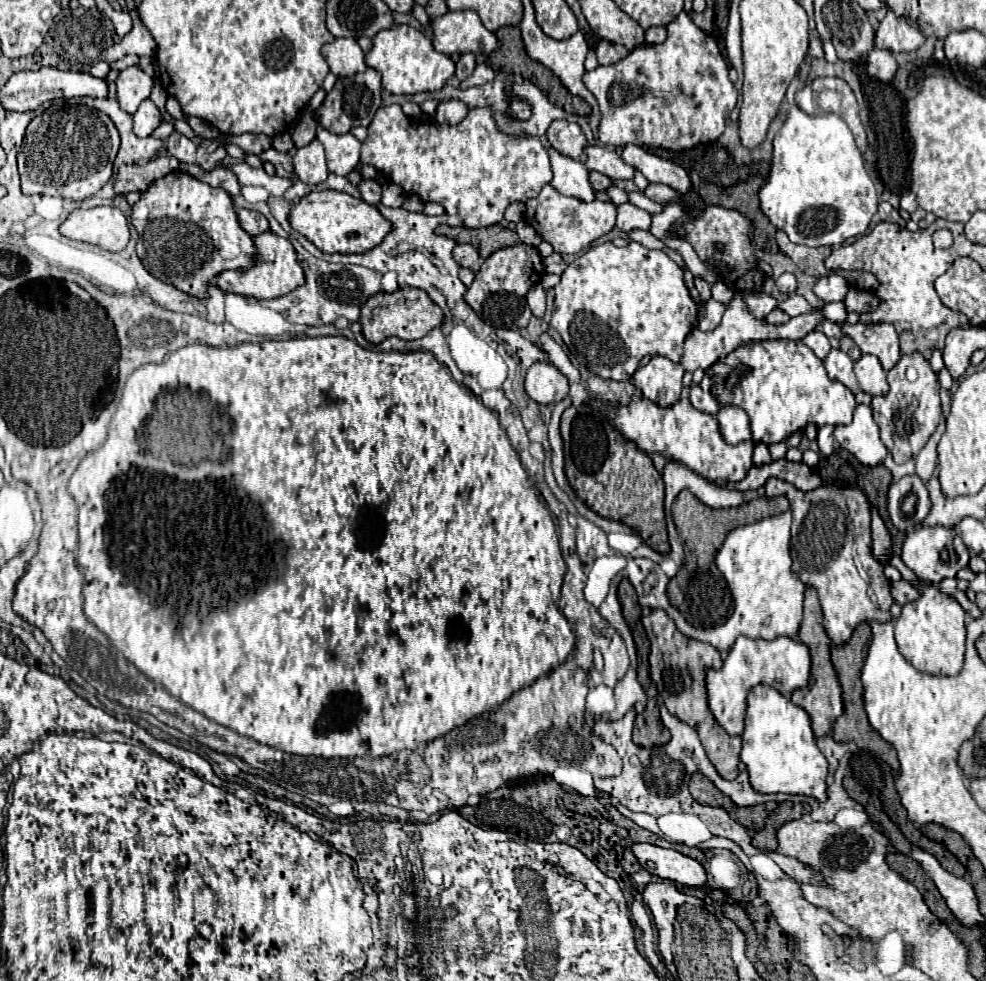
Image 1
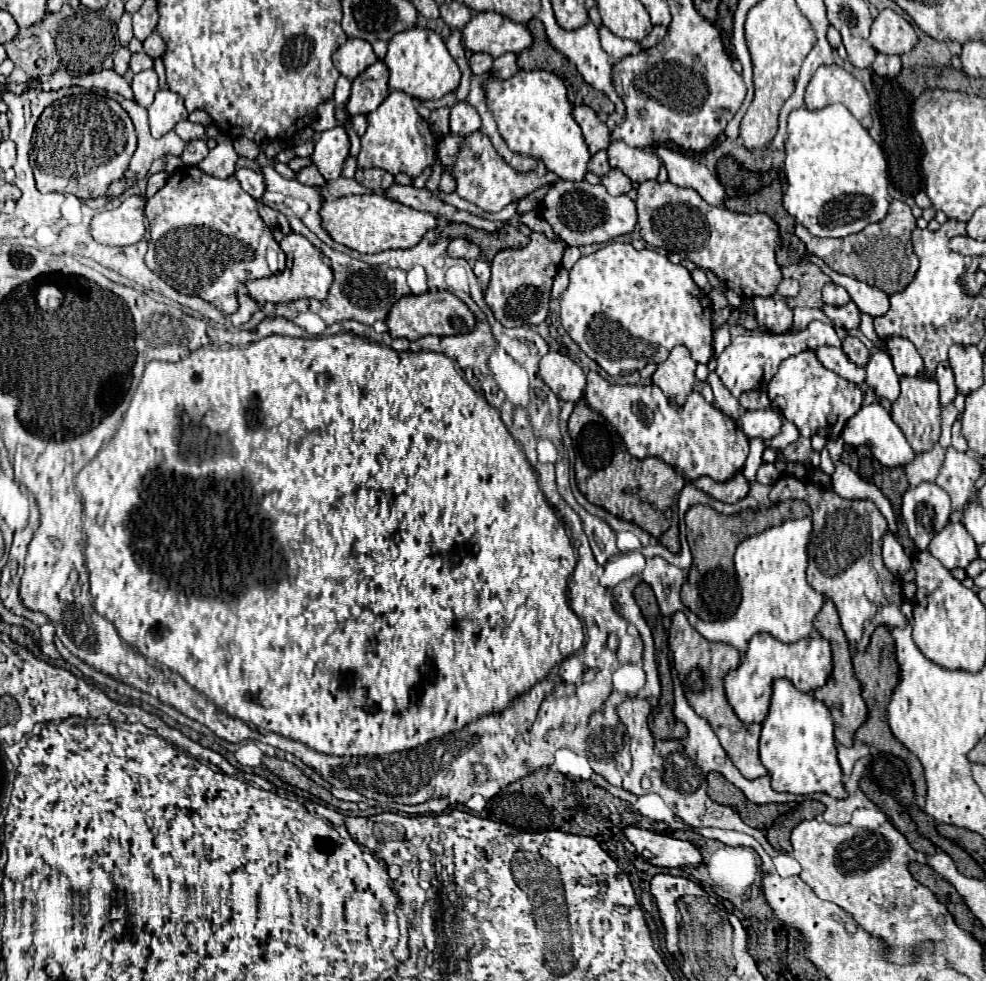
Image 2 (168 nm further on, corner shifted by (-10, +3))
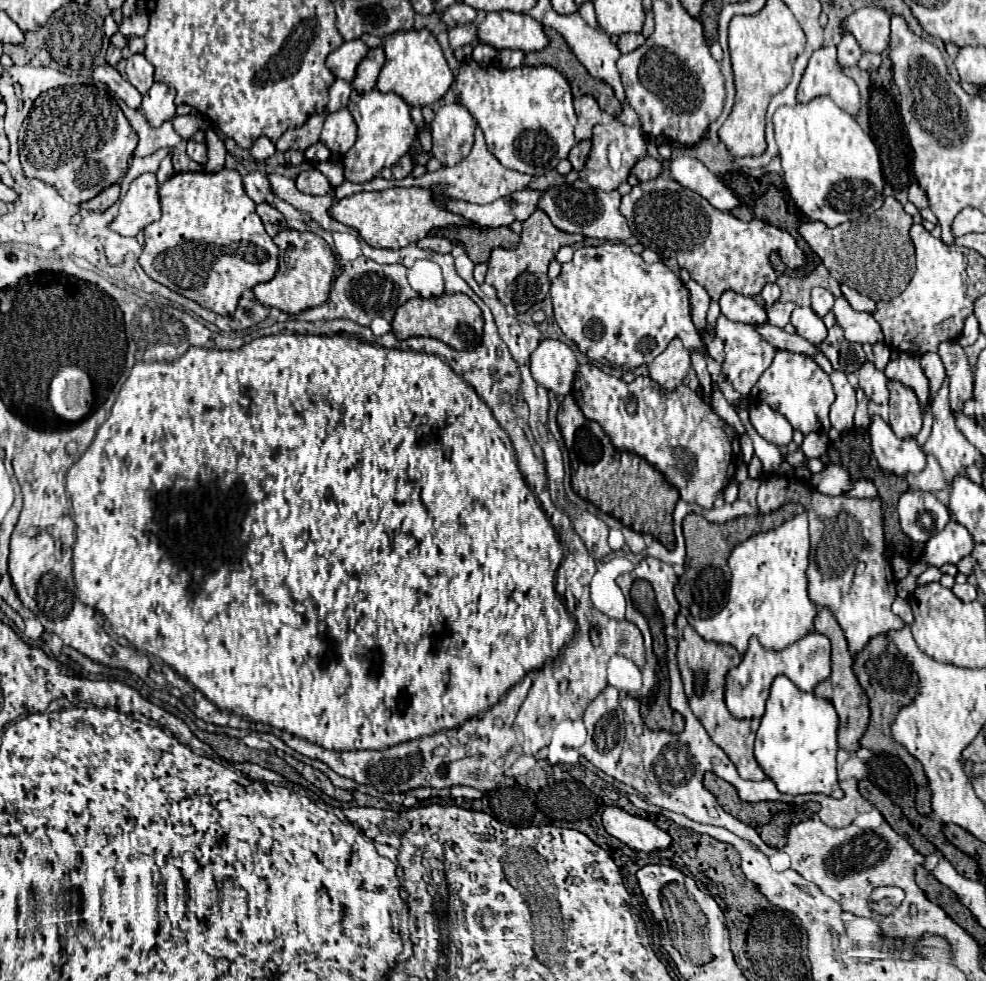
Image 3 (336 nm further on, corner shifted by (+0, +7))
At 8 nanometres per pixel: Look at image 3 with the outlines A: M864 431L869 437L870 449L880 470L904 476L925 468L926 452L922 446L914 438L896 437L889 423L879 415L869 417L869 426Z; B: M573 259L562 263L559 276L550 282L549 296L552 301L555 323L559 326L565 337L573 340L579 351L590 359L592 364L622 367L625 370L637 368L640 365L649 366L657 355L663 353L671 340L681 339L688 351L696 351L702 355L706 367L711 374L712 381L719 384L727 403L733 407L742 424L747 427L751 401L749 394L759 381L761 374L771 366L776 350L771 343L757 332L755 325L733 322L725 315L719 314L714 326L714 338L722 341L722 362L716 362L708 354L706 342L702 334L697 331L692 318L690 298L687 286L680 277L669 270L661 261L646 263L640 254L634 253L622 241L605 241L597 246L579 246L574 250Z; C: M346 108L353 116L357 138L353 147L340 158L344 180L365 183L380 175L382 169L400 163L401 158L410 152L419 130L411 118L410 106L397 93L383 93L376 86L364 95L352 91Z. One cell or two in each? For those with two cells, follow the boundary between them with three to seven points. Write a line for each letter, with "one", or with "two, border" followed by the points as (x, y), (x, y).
A: one
B: two, border (720, 362), (720, 370), (724, 378), (739, 392), (748, 396)
C: one

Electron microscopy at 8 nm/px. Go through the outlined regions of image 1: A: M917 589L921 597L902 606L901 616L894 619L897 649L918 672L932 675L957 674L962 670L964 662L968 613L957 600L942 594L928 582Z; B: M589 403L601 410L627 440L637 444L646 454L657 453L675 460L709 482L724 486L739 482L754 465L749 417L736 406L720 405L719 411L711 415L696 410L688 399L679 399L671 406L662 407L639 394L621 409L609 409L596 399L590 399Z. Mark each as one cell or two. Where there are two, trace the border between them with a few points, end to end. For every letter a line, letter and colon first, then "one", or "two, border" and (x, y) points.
A: one
B: two, border (714, 415), (718, 432), (729, 444), (751, 439)

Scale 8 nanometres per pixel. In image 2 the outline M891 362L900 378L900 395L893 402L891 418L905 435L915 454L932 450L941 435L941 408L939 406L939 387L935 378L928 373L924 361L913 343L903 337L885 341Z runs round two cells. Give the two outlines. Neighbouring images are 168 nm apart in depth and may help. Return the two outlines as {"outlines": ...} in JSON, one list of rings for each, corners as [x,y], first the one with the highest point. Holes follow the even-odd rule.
{"outlines":[[[[895,337],[886,340],[885,346],[899,378],[921,377],[929,379],[931,377],[919,352],[909,339]]],[[[900,377],[900,395],[892,405],[891,418],[903,431],[915,454],[931,451],[941,435],[942,407],[939,406],[939,387],[935,378]]]]}

